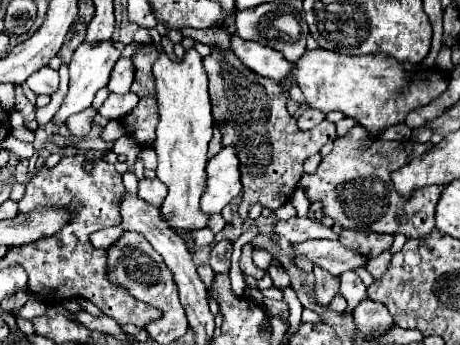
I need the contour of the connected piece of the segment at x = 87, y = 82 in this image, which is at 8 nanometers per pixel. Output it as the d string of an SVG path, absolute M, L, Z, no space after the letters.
M106 41L106 43L82 43L76 47L70 63L68 63L68 69L70 69L70 89L68 89L68 95L64 97L64 103L60 105L60 109L56 111L52 123L54 125L64 125L66 119L86 107L92 105L92 99L96 95L96 91L100 89L100 85L106 85L108 83L108 77L110 77L110 71L114 67L114 63L118 61L120 57L120 51L114 47L114 41Z

